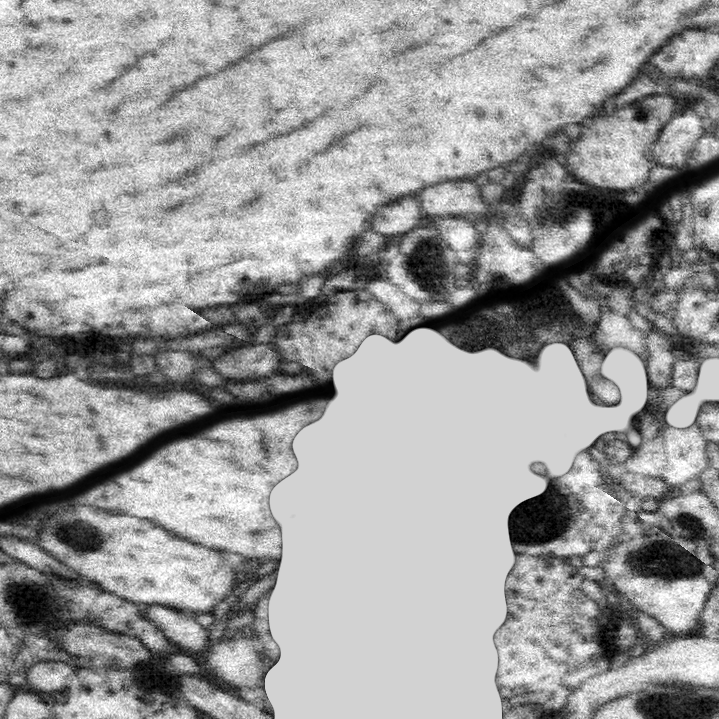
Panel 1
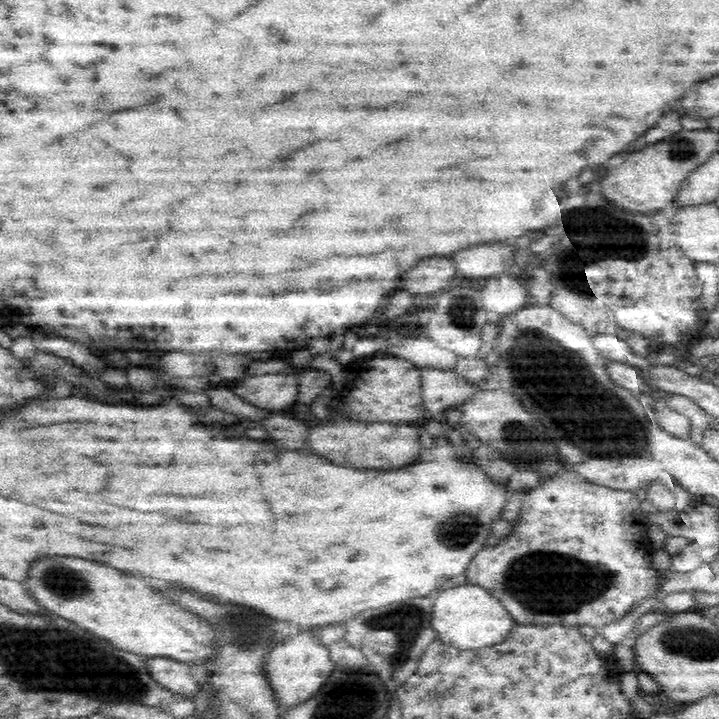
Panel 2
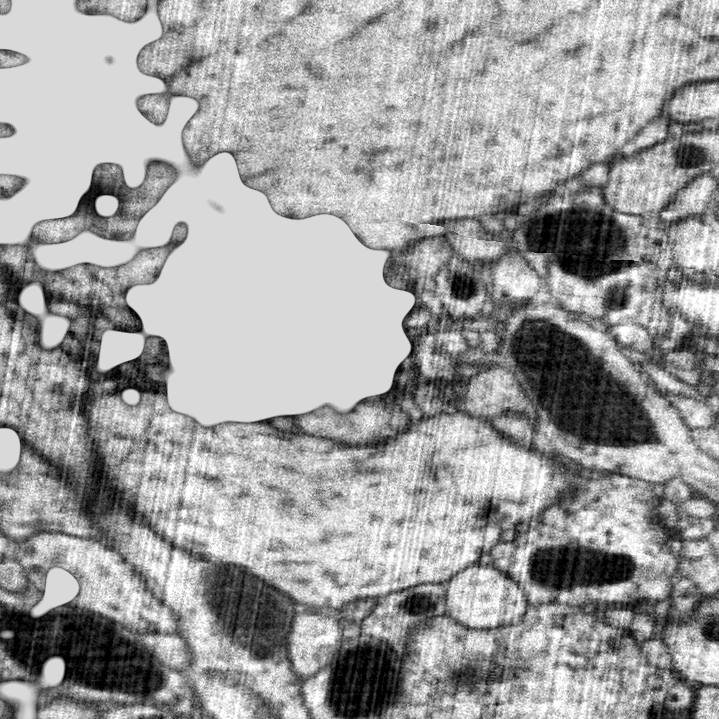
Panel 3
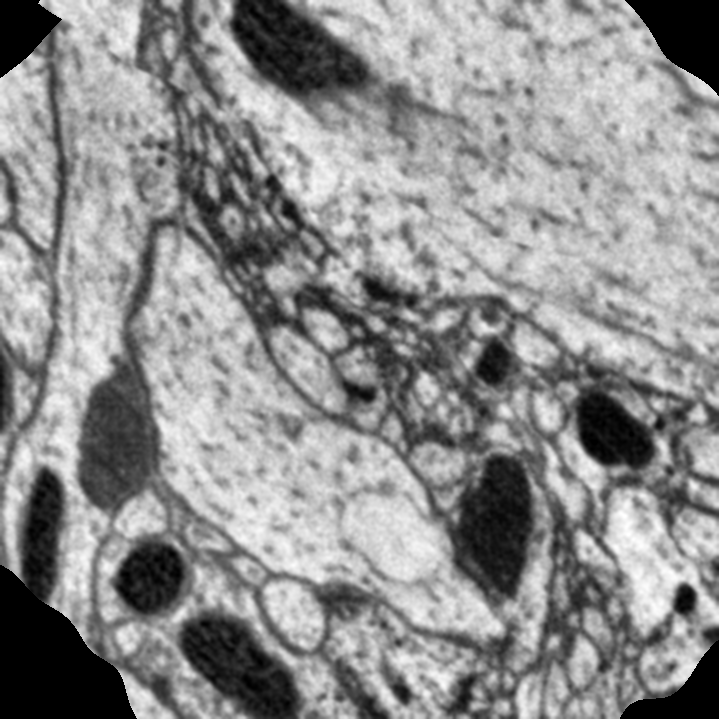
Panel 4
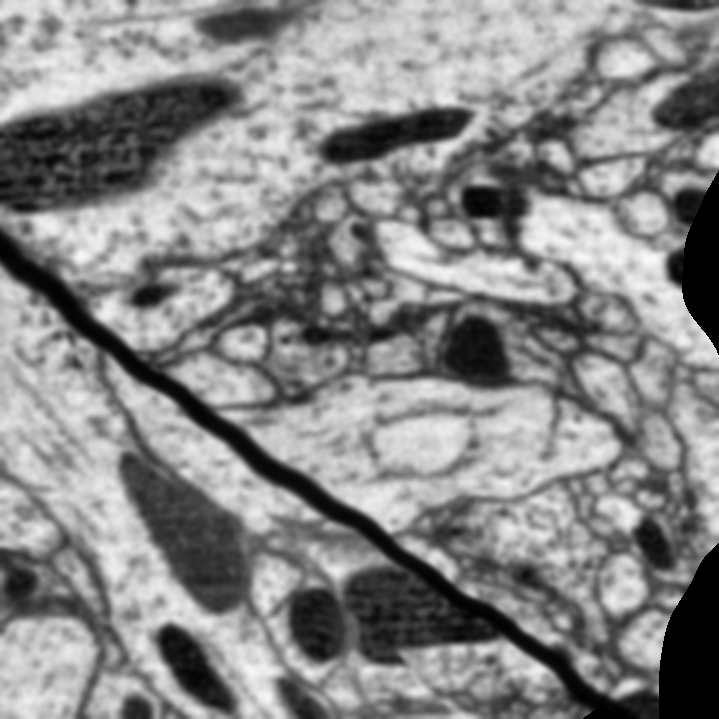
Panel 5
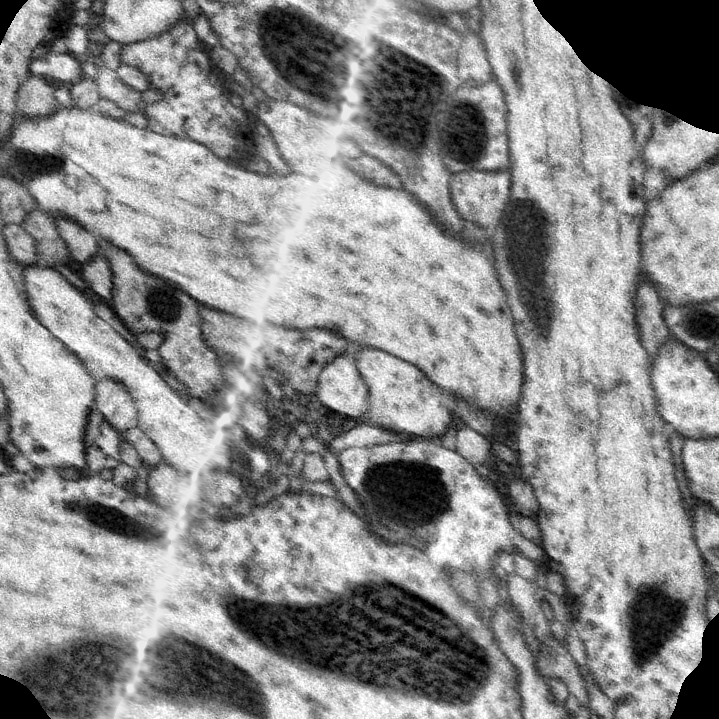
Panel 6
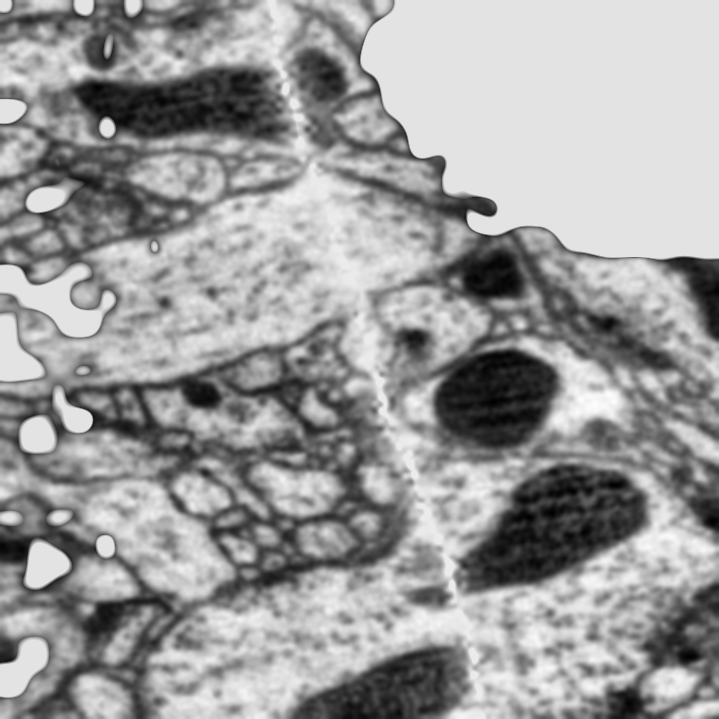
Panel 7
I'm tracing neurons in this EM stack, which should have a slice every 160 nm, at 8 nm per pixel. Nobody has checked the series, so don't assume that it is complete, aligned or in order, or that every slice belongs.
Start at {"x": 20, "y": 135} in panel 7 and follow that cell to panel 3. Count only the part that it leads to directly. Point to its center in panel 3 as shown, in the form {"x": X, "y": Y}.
{"x": 711, "y": 573}

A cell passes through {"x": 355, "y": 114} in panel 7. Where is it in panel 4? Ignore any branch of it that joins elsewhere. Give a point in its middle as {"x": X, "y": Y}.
{"x": 142, "y": 516}

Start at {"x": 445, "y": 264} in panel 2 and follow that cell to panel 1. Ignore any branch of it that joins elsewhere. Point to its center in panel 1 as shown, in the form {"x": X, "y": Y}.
{"x": 397, "y": 220}

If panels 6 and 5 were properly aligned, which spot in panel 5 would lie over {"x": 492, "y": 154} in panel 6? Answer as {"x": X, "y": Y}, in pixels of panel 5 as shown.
{"x": 285, "y": 610}

